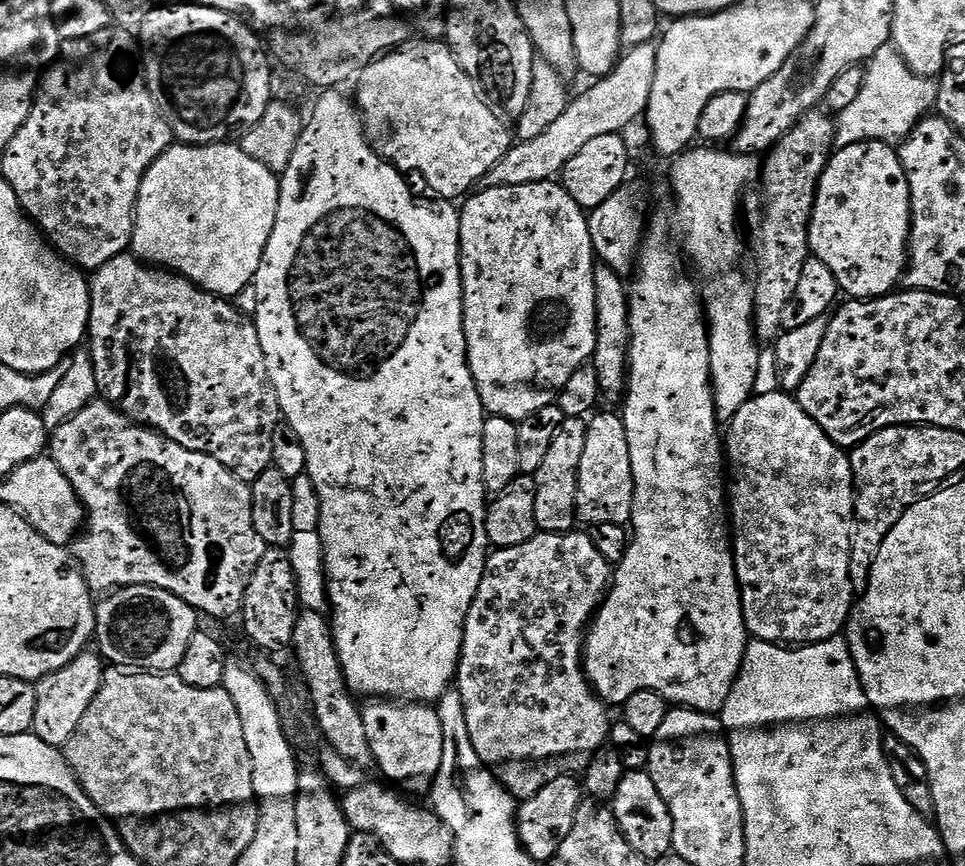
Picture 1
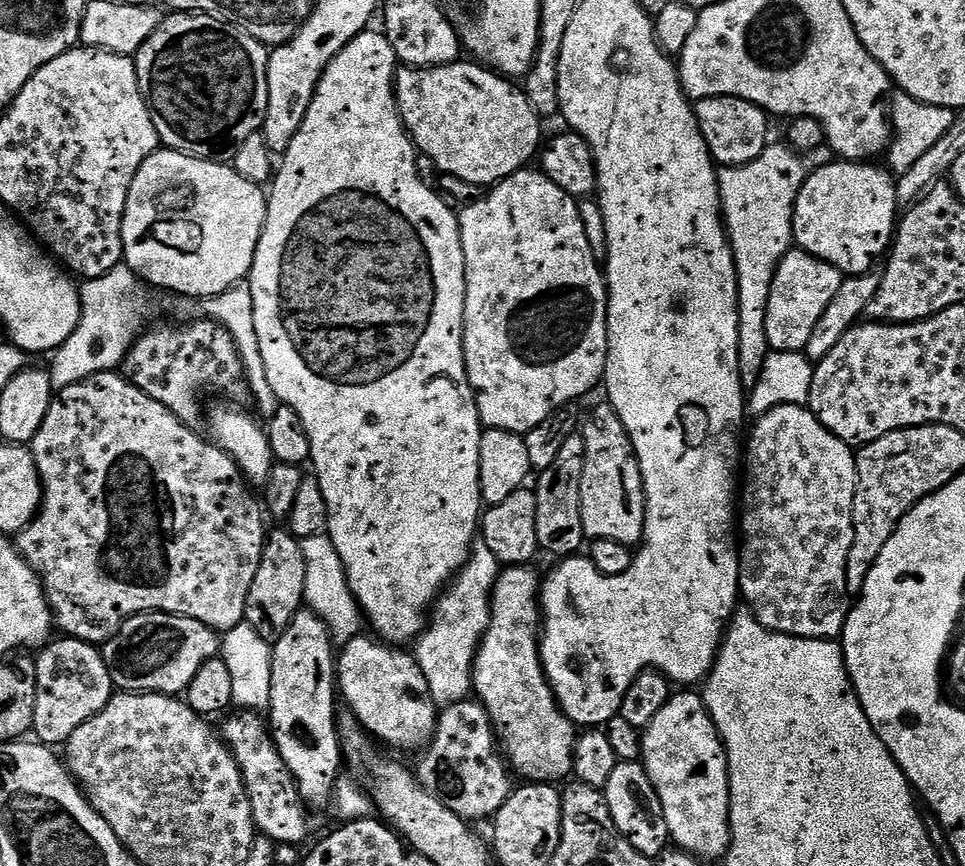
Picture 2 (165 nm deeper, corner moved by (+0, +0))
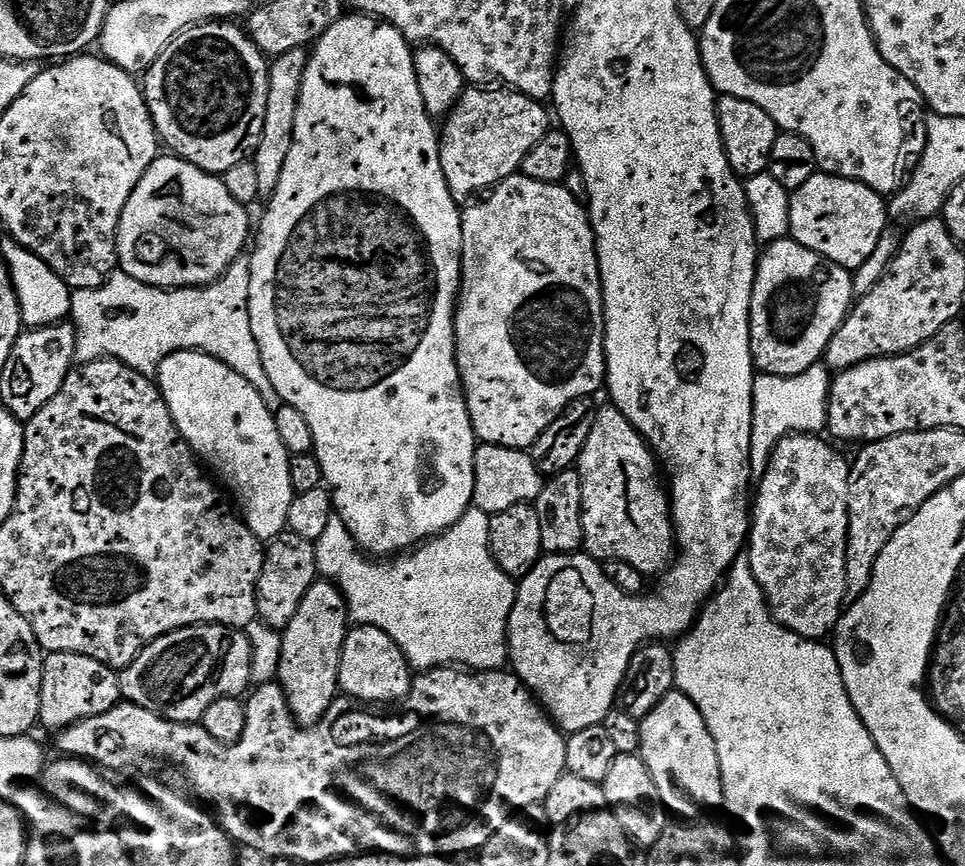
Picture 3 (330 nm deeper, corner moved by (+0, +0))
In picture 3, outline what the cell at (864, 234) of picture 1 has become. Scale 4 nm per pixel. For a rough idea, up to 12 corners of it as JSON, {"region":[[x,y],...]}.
{"region":[[817,171],[791,193],[791,239],[849,270],[874,254],[888,205]]}

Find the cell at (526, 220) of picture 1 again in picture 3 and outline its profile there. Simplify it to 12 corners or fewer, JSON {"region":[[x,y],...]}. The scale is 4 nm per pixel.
{"region":[[463,209],[456,365],[480,444],[605,387],[590,213]]}

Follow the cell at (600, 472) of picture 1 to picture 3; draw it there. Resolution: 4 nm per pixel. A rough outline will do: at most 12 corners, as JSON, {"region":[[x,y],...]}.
{"region":[[597,407],[578,461],[583,551],[646,578],[677,551],[648,443]]}

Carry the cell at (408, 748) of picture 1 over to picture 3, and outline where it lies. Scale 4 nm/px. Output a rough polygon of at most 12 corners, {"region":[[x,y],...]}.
{"region":[[361,624],[344,639],[340,692],[403,702],[414,669],[386,630]]}

